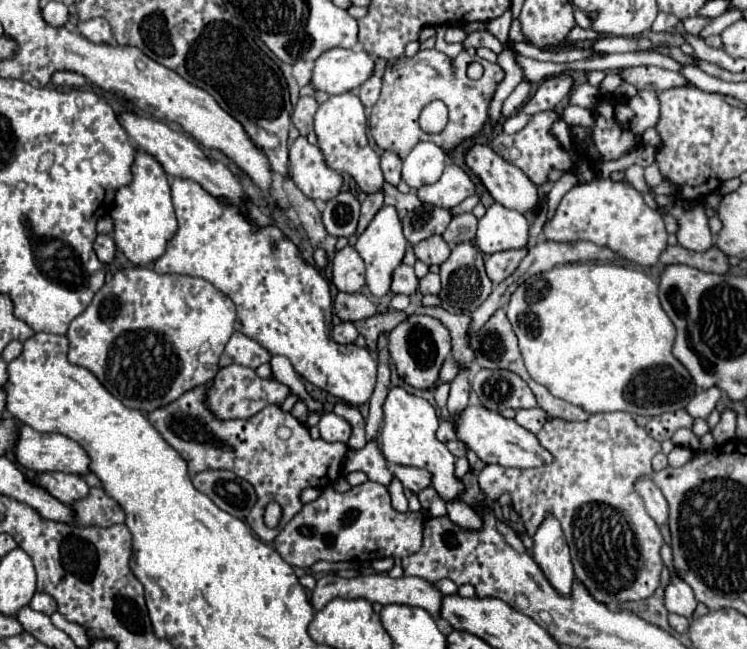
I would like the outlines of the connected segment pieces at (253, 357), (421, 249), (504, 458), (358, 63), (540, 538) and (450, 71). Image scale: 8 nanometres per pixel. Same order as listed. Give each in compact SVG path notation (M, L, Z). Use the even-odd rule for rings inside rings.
M235 332L231 336L231 340L227 342L223 354L221 354L221 364L229 366L229 364L241 364L241 366L249 366L249 368L257 368L263 362L269 362L271 354L267 354L267 350L263 350L255 340Z
M433 234L433 236L425 238L425 240L421 240L419 244L415 244L415 246L413 246L413 252L415 252L415 256L417 256L423 264L431 266L431 264L443 264L443 262L449 258L451 248L449 248L447 242L443 242L441 236Z
M470 390L467 408L459 414L455 424L457 424L457 438L465 442L467 448L477 452L477 456L485 464L499 464L499 466L511 466L511 468L537 468L553 462L551 452L539 444L533 432L525 430L515 420L503 418L499 412L487 410L473 390Z
M331 48L315 60L311 84L327 94L343 94L359 88L373 74L373 58L367 52Z
M547 514L537 532L533 534L531 554L551 586L559 594L569 594L575 582L575 572L571 566L569 546L563 538L563 530L559 520L553 514Z
M431 48L419 50L413 58L399 58L397 62L389 64L383 74L381 96L373 106L369 118L375 144L383 150L393 150L401 158L405 158L413 150L413 146L423 140L429 140L445 152L451 152L459 142L475 136L485 126L489 104L505 72L499 64L479 60L485 72L479 80L471 80L467 78L467 66L471 62L475 62L475 58L471 58L465 50L455 60L451 60L447 54ZM433 100L441 100L449 108L449 122L441 134L425 134L419 128L419 114Z

